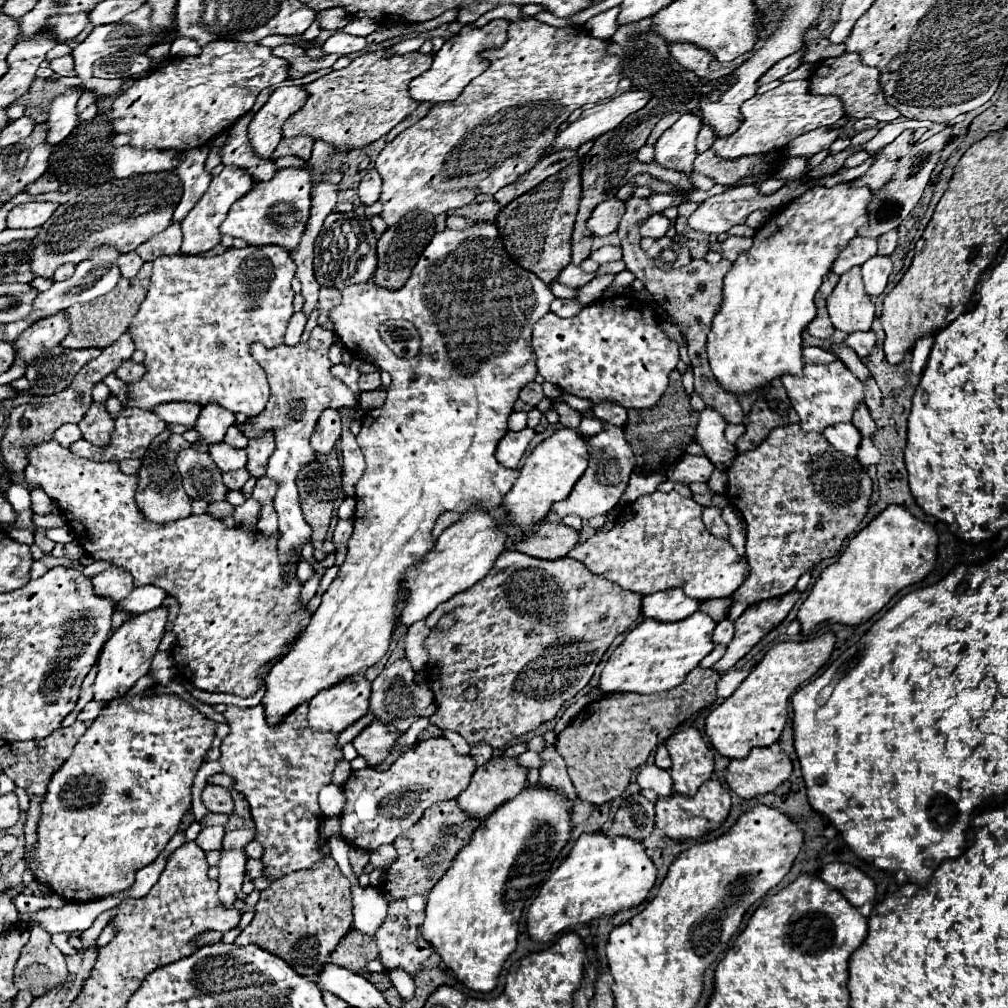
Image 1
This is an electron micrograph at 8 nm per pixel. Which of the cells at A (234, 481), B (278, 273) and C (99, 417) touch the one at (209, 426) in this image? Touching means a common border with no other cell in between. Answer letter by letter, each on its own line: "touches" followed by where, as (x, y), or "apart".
A: apart
B: touches (220, 405)
C: apart

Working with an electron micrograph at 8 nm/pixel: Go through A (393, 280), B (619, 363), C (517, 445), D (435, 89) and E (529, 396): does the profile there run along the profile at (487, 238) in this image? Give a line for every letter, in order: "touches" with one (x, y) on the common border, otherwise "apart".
A: touches (411, 270)
B: touches (531, 338)
C: touches (495, 454)
D: apart
E: touches (523, 387)

